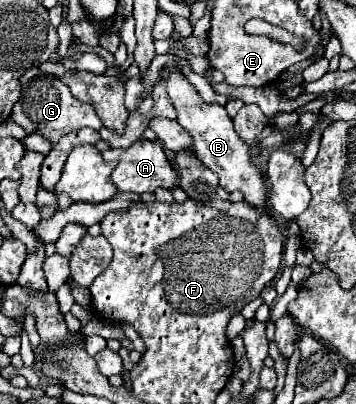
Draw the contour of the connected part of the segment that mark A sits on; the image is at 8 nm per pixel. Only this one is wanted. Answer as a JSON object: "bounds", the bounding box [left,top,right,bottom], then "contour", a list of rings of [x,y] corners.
{"bounds":[102,141,178,193],"contour":[[[136,141],[128,149],[108,149],[102,153],[106,161],[116,159],[118,167],[112,173],[112,181],[118,187],[118,191],[132,191],[132,193],[154,193],[158,187],[162,189],[172,189],[176,185],[178,173],[170,165],[160,141]]]}

